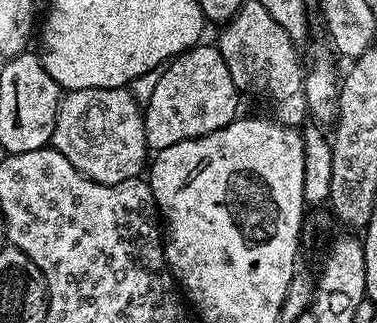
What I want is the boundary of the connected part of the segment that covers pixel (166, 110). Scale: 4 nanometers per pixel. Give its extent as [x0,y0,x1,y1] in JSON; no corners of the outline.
[144,43,239,150]

